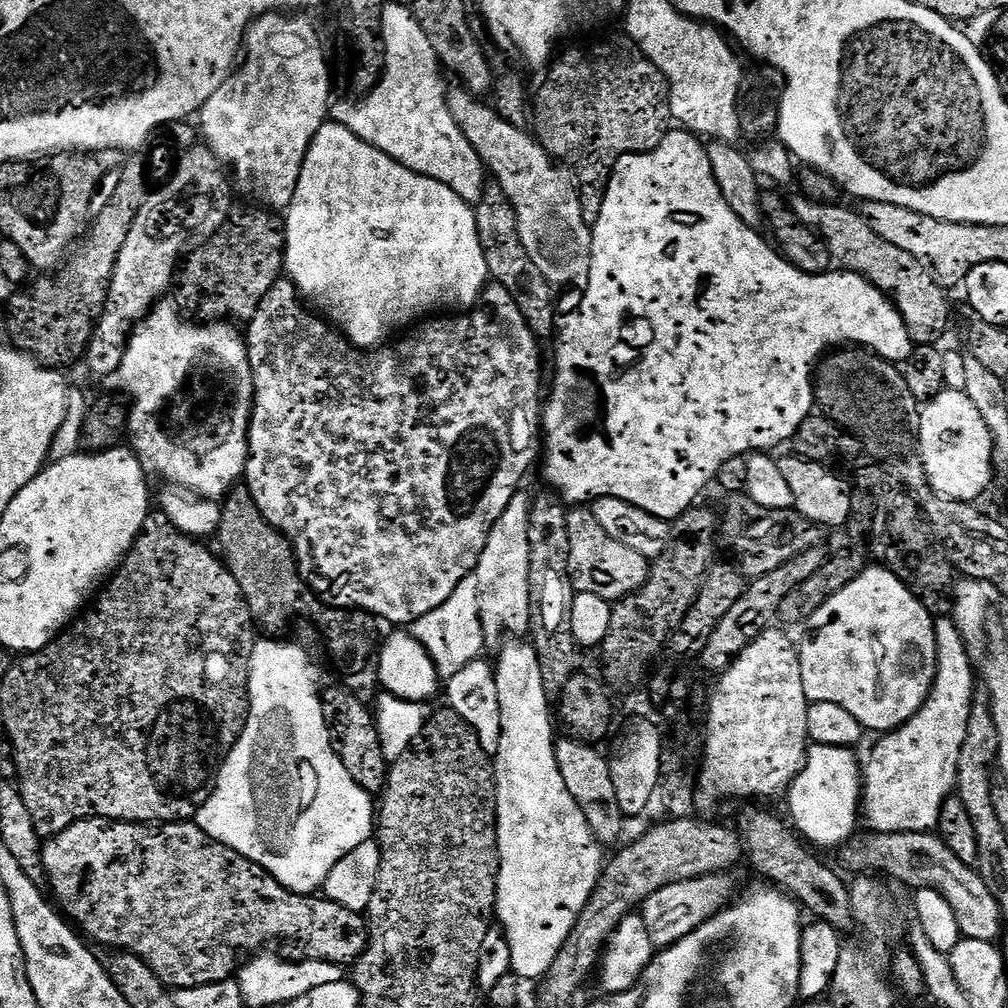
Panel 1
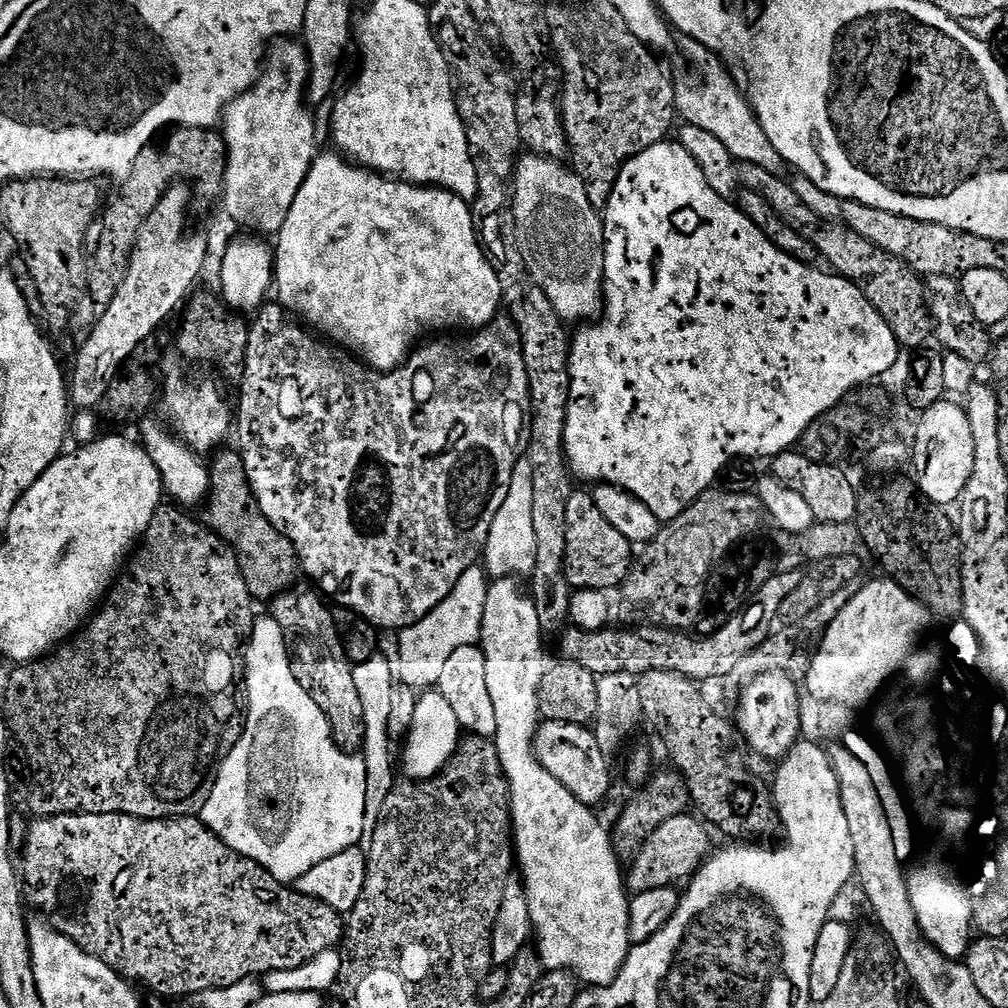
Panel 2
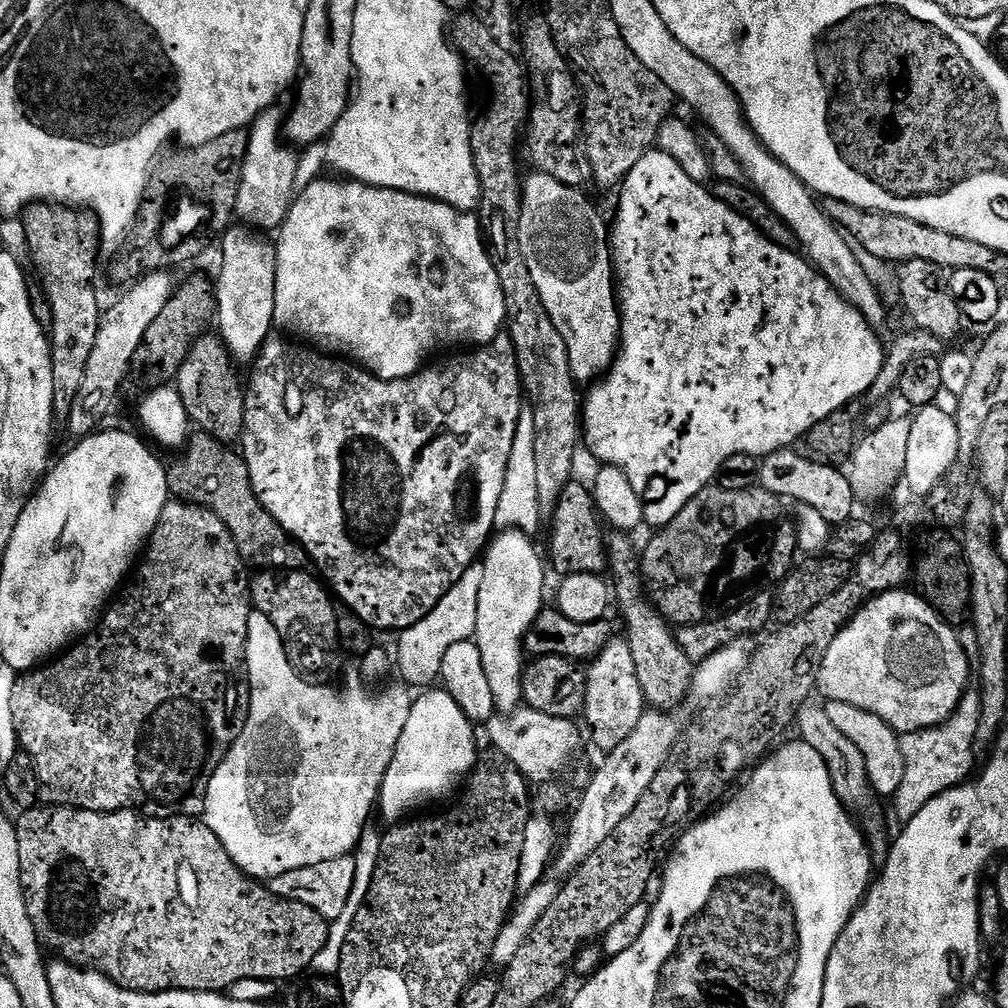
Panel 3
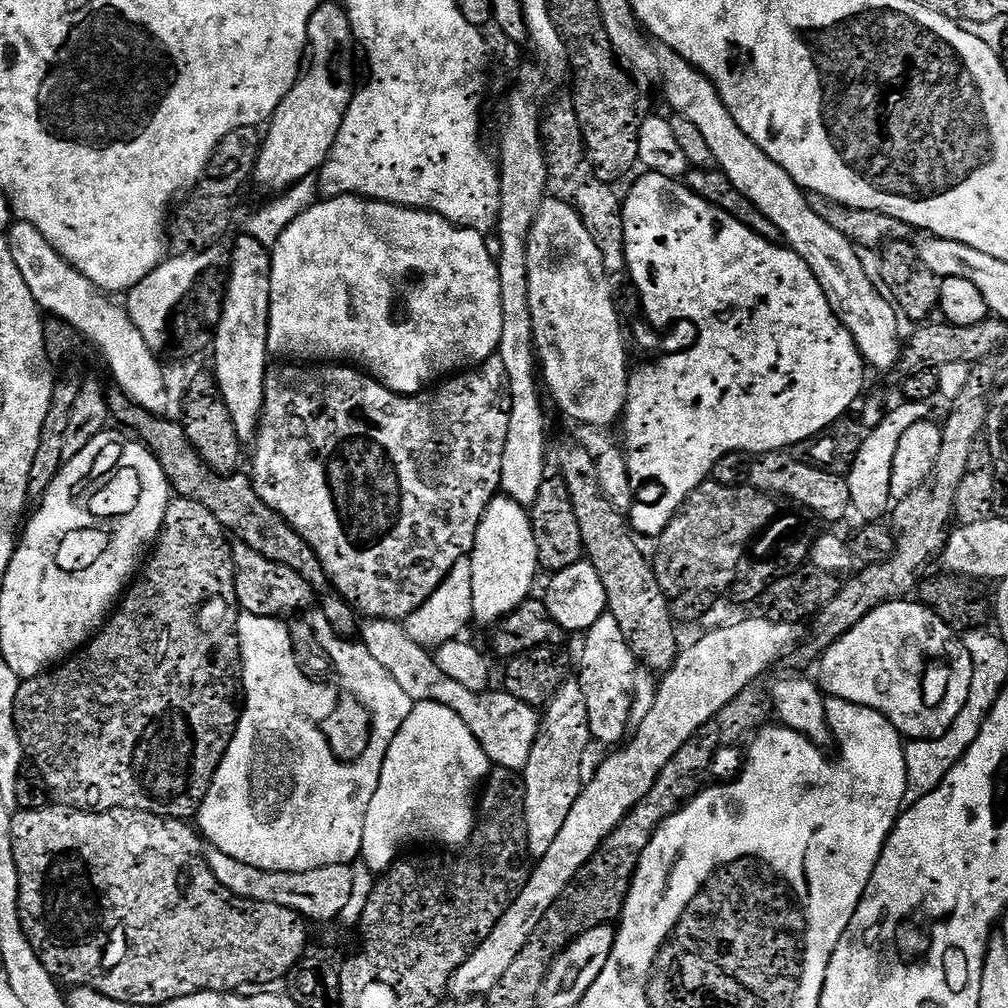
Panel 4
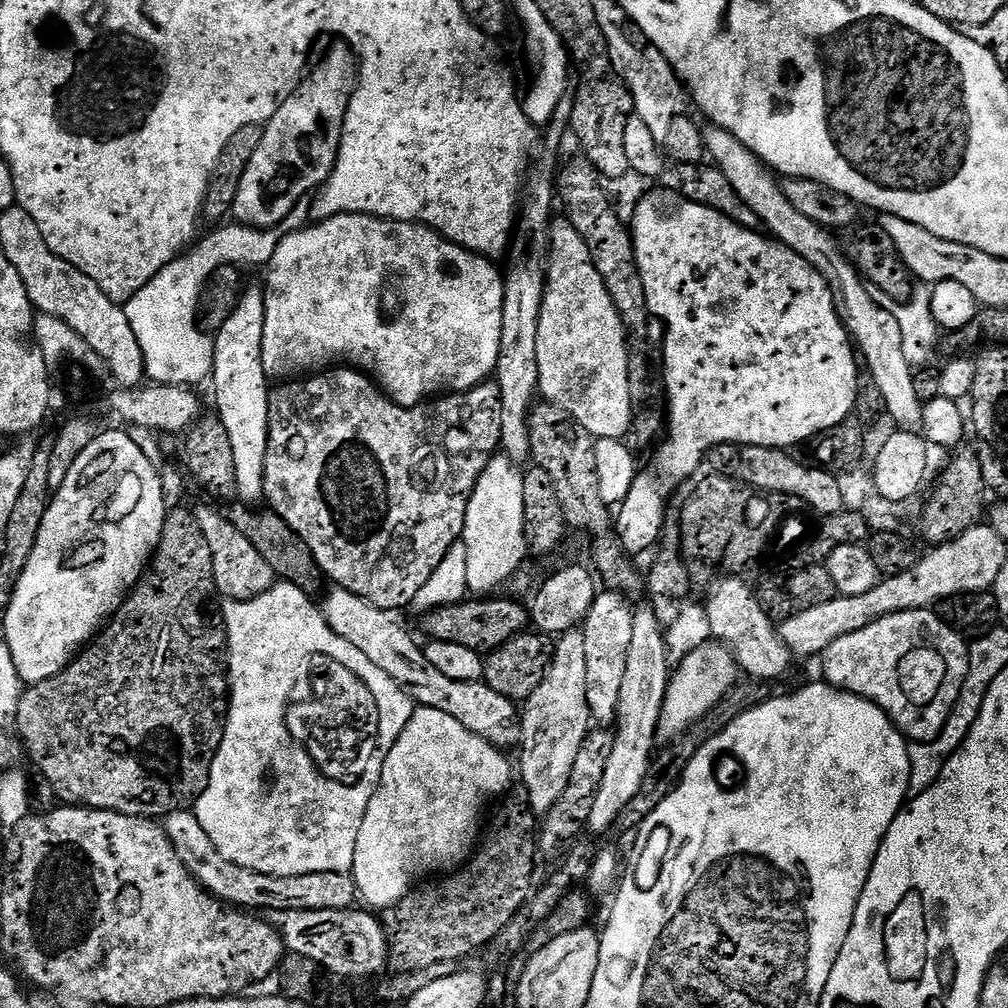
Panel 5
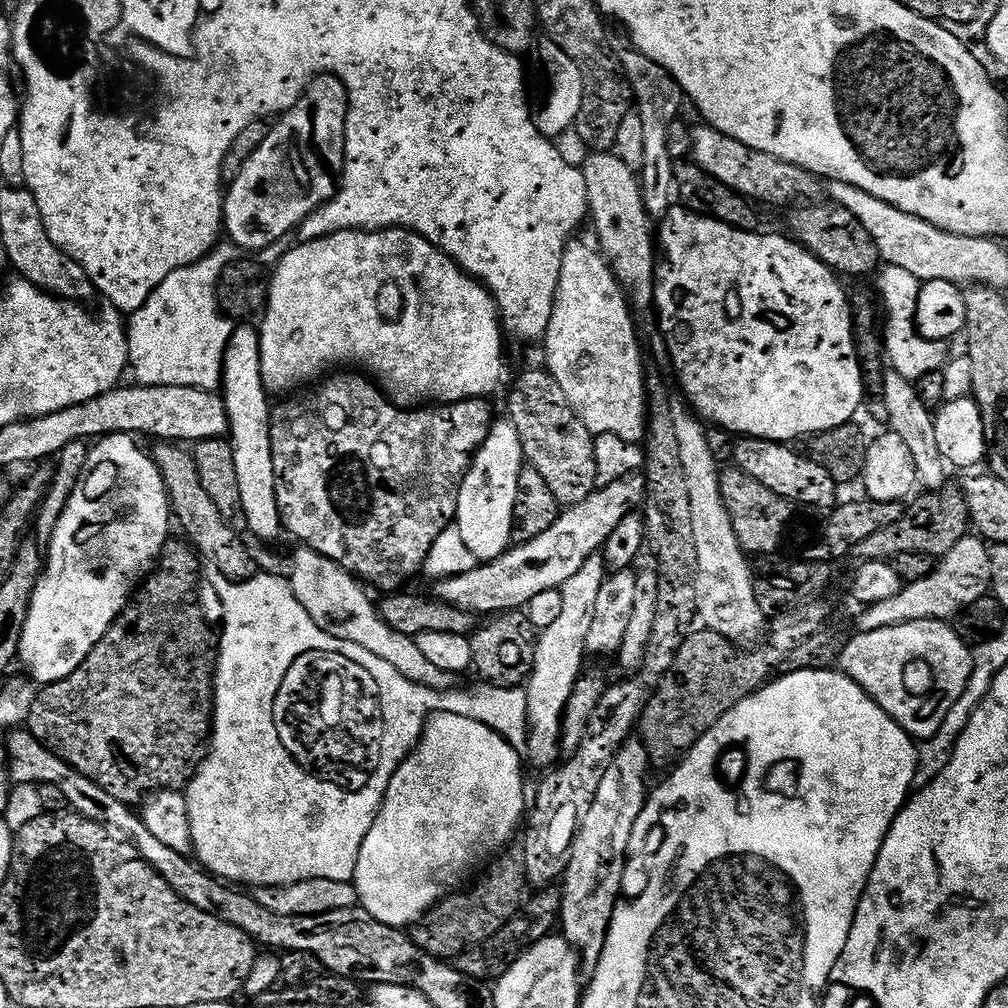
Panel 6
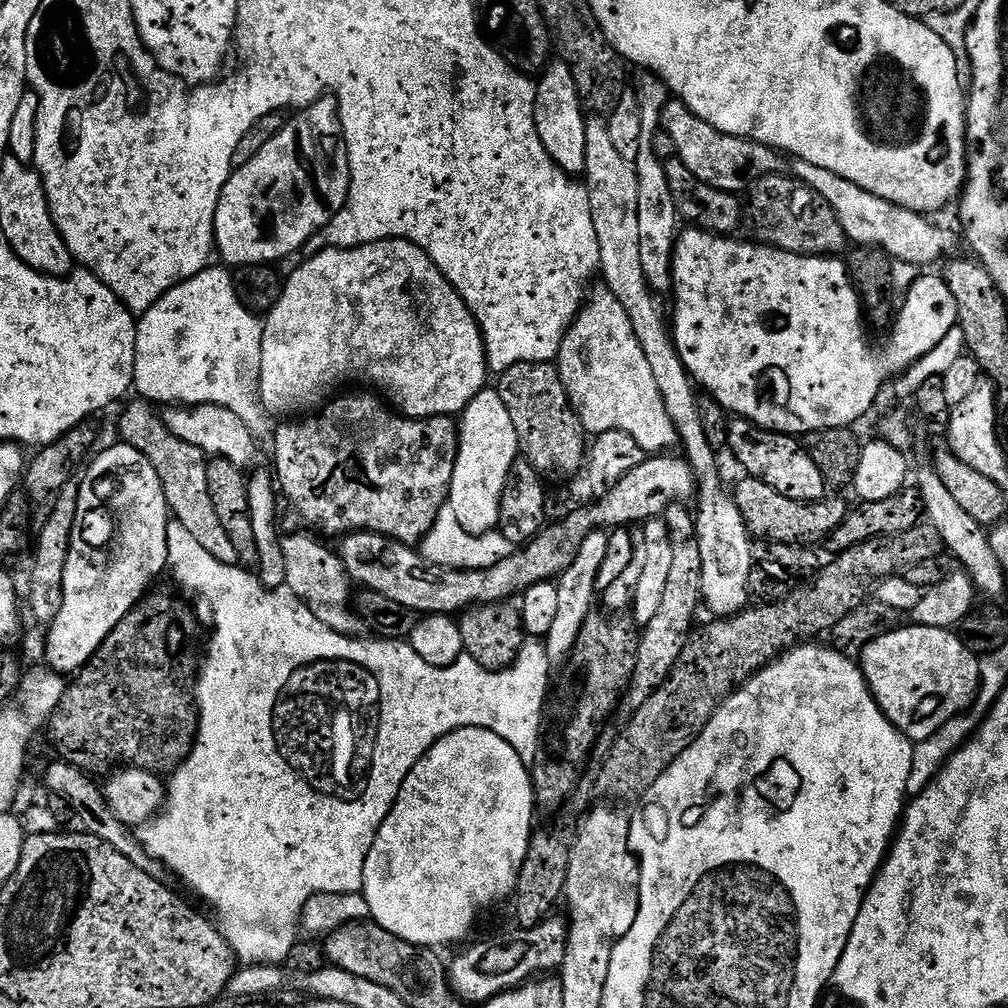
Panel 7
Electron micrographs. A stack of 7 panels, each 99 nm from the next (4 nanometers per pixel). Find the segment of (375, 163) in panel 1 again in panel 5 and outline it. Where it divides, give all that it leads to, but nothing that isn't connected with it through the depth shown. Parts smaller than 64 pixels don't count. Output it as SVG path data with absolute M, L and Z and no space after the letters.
M343 212L329 220L312 222L299 232L292 232L288 237L282 238L282 242L275 251L273 260L266 265L268 271L268 284L263 285L265 298L265 330L262 335L262 366L267 377L275 378L275 376L284 376L280 378L300 378L305 374L315 373L317 370L327 369L329 366L335 365L337 362L343 362L345 365L351 366L353 369L359 370L367 374L383 391L389 400L395 404L401 404L404 408L414 408L417 404L425 403L429 398L435 397L437 394L448 394L458 392L469 392L470 389L476 388L478 385L485 383L495 373L496 363L498 362L498 346L502 342L502 306L504 305L504 277L501 269L496 269L491 259L486 256L480 256L476 252L466 250L462 246L458 246L454 242L450 242L446 237L440 236L432 228L426 227L424 224L411 224L410 222L402 222L401 220L387 220L386 218L378 218L377 216L367 216L366 214L350 214Z

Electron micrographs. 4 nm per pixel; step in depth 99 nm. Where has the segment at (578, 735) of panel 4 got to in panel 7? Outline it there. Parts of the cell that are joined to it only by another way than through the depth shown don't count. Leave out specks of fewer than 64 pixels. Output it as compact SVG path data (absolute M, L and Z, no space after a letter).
M597 530L586 534L582 546L578 546L578 554L574 562L559 577L556 589L558 590L558 614L546 637L548 659L552 662L563 661L574 650L574 642L578 642L578 634L586 622L589 613L594 610L592 599L597 599L596 578L602 562L606 560L606 550L610 550L609 533Z

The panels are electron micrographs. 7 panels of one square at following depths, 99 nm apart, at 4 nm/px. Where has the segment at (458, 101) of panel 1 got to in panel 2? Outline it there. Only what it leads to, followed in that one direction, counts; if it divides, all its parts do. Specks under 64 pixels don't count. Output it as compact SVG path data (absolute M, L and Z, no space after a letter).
M524 154L517 159L516 177L512 180L514 218L516 219L516 237L518 238L520 253L526 262L526 266L530 270L530 274L534 278L534 282L538 282L538 286L542 286L542 290L546 294L546 298L550 298L550 302L554 306L554 310L557 314L560 315L560 319L565 322L571 322L571 320L584 320L580 322L588 322L591 321L602 308L602 297L604 295L604 221L601 213L590 202L590 198L586 194L586 186L584 185L583 180L576 175L575 171L573 171L571 167L563 168L564 166L565 165L561 163L561 161L547 160L545 156Z

